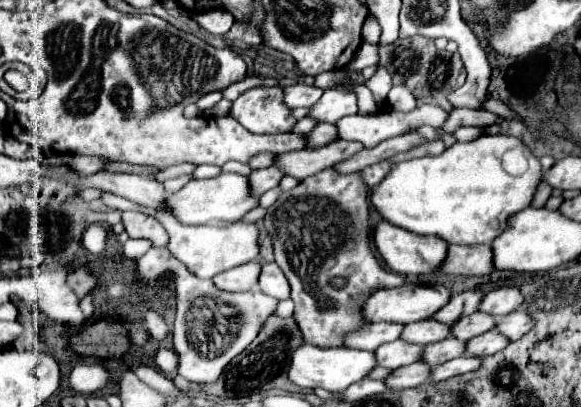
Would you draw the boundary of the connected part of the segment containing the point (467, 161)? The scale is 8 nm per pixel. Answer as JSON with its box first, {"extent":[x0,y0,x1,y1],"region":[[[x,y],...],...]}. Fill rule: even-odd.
{"extent":[371,135,543,245],"region":[[[483,135],[469,143],[455,143],[437,157],[421,157],[397,163],[393,171],[377,185],[377,189],[371,189],[371,203],[385,221],[401,229],[415,231],[417,235],[441,235],[445,241],[449,241],[449,245],[489,245],[509,227],[511,215],[531,205],[541,177],[543,169],[539,159],[523,145],[521,139],[509,135]],[[509,151],[522,151],[518,156],[528,165],[527,170],[514,175],[501,167],[501,157]]]}

